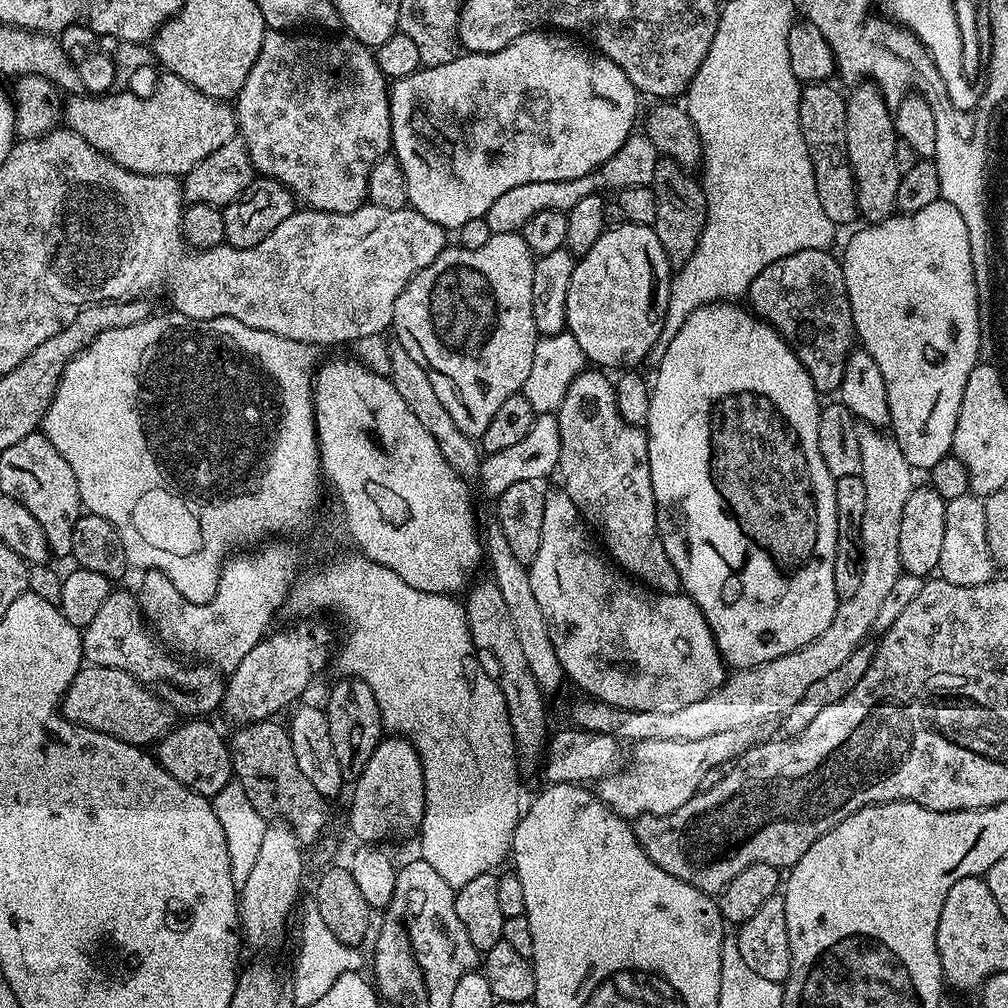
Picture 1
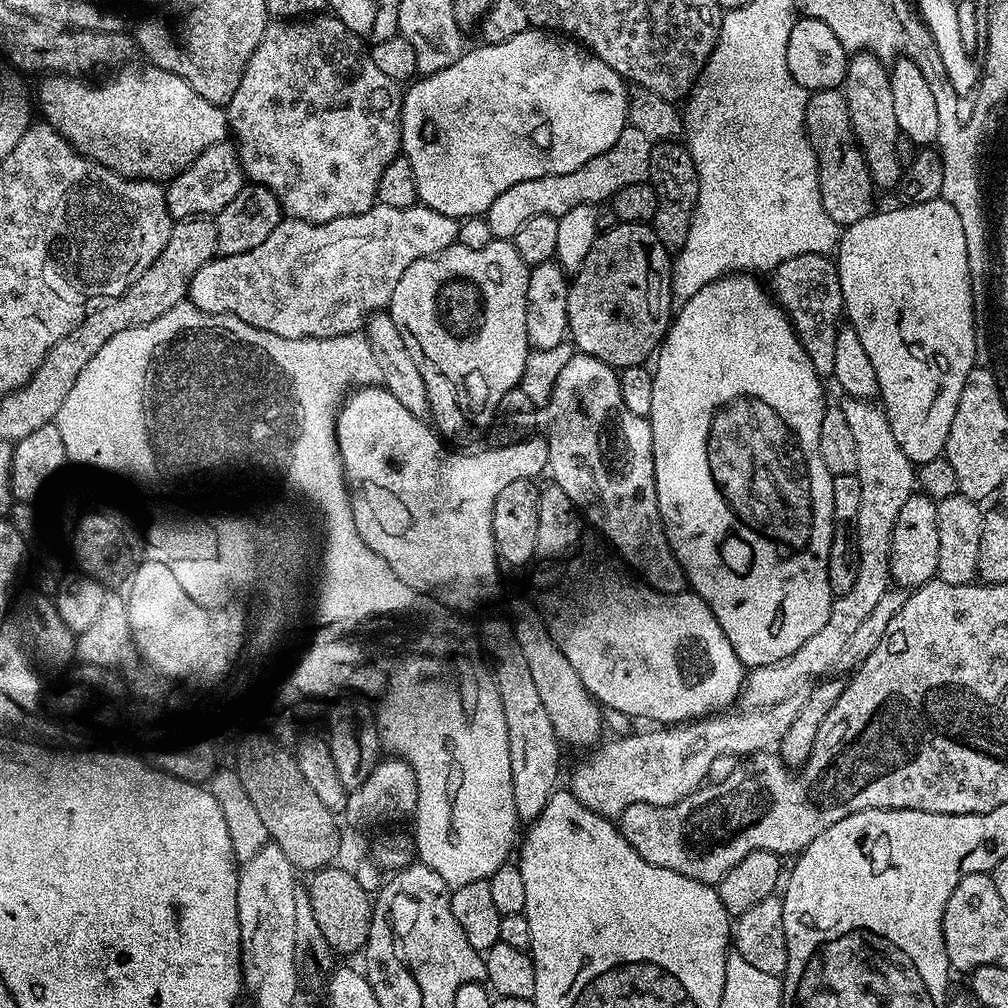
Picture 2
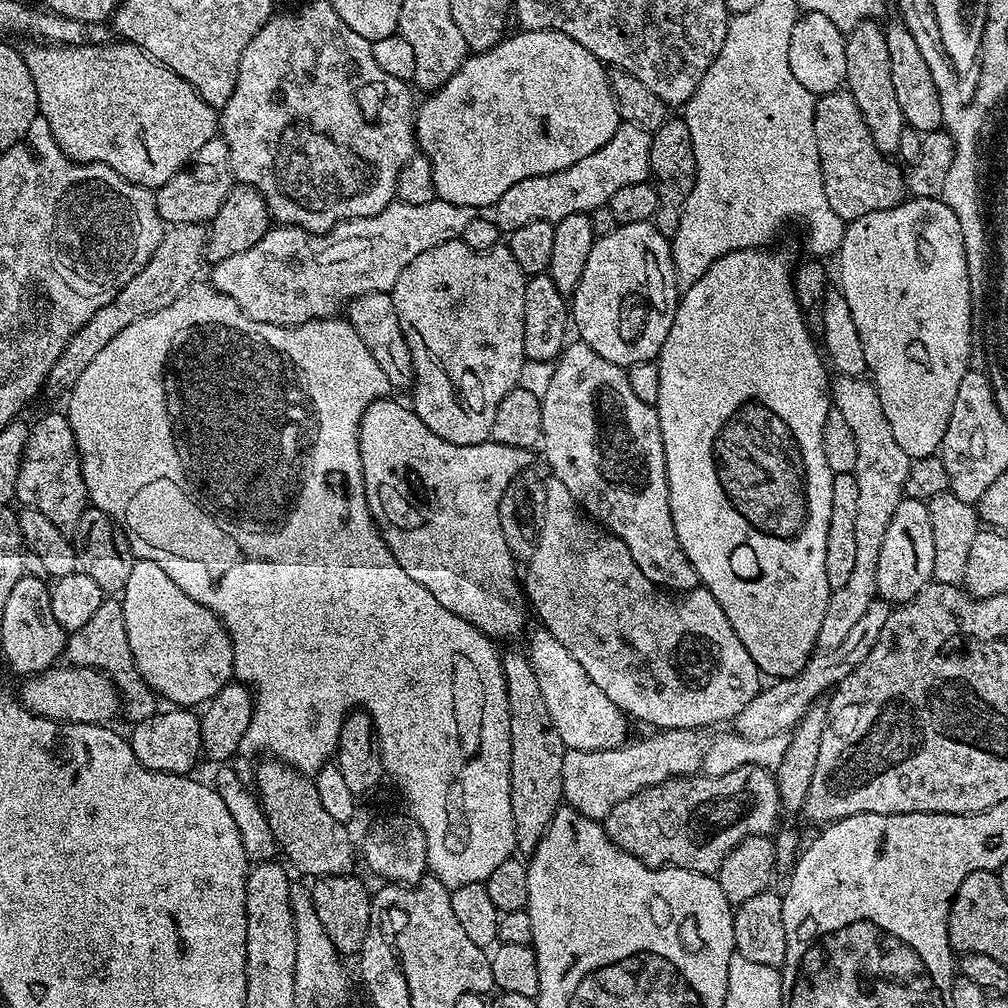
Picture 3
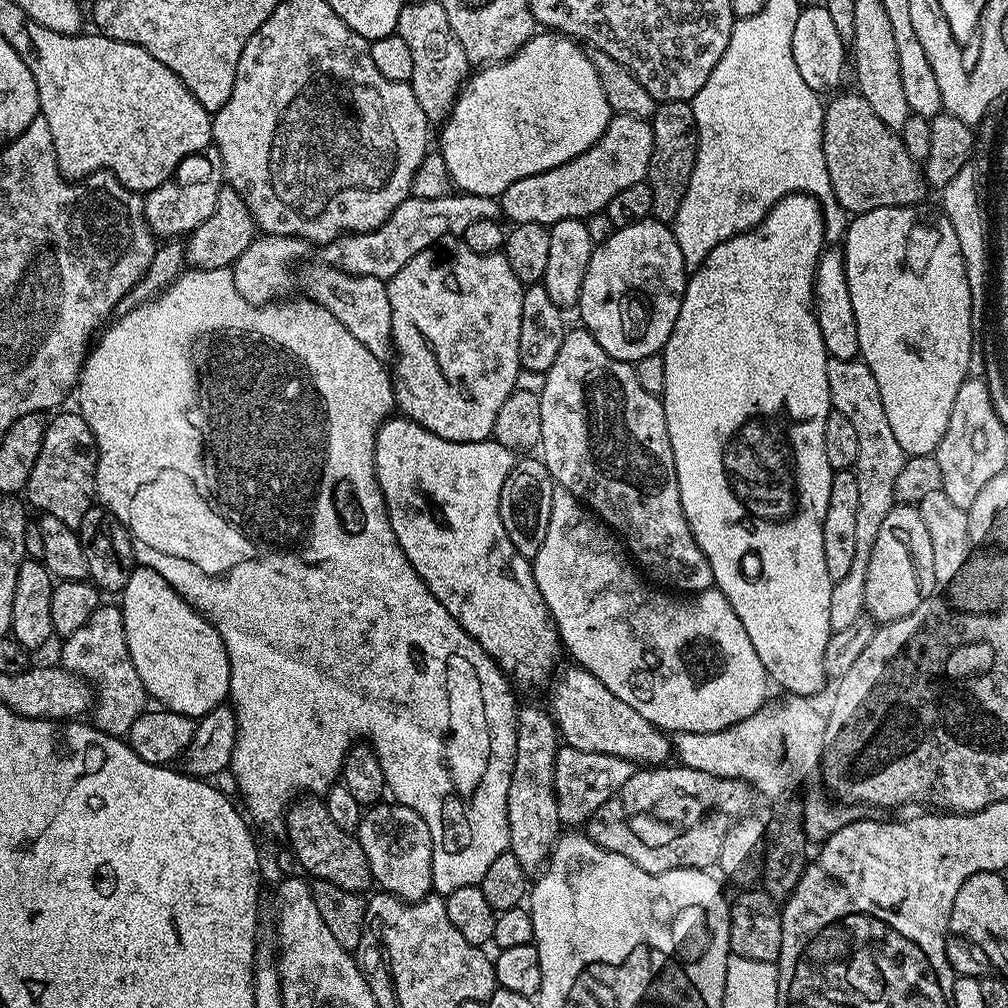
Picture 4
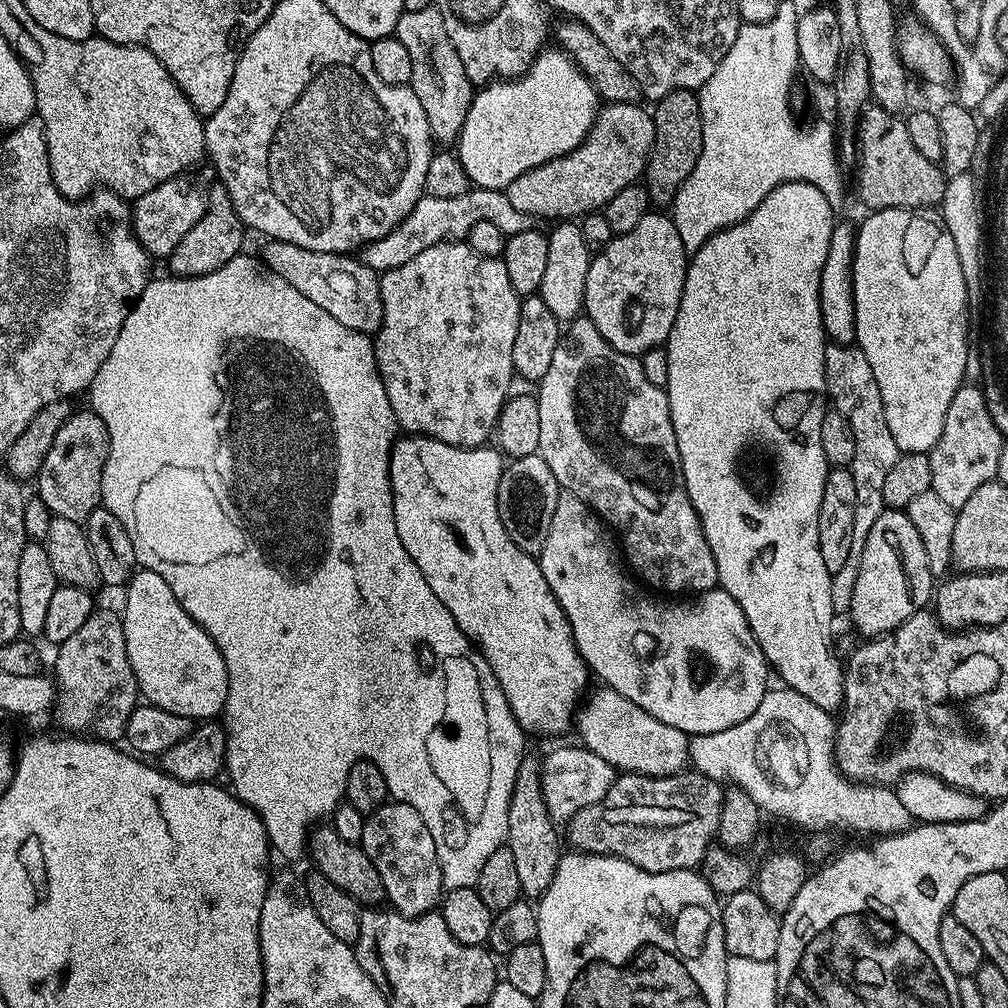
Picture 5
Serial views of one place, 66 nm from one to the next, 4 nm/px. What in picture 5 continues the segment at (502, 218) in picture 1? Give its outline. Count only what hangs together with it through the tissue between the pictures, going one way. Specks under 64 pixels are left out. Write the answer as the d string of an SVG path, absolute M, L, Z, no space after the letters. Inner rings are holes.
M605 103L596 113L596 120L588 131L588 137L577 148L570 150L565 156L547 160L545 164L534 170L526 170L526 174L510 182L506 190L510 198L510 206L514 206L514 210L522 210L522 214L533 218L539 218L539 216L583 218L603 209L620 190L637 183L645 175L656 127L652 121L653 113L649 109L647 112L646 109L640 107L639 103Z

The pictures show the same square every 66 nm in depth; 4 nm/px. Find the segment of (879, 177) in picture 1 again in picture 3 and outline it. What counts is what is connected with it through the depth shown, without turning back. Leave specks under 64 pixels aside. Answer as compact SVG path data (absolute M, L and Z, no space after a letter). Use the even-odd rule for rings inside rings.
M875 19L864 20L853 32L847 33L846 46L846 90L858 102L862 118L874 138L874 146L885 154L898 153L898 138L906 127L902 109L894 94L890 72L890 53L887 50L885 29Z

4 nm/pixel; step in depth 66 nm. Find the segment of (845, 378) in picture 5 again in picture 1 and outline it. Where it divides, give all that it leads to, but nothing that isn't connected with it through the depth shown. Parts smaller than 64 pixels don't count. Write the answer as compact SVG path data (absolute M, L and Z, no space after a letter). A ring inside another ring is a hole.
M860 424L858 427L858 446L862 449L862 466L860 477L866 482L866 510L862 514L862 538L860 549L862 550L862 583L858 585L858 591L854 598L841 600L837 603L834 619L830 626L822 630L814 642L786 654L782 658L774 658L765 664L759 664L753 668L741 668L733 671L725 679L720 687L706 698L698 698L698 702L690 702L690 706L682 706L682 710L670 710L659 712L658 710L642 710L641 708L624 707L618 704L605 704L595 698L580 698L572 708L571 723L575 727L583 728L585 732L597 732L614 737L621 742L698 742L698 738L710 738L710 734L726 734L727 732L742 732L751 729L751 724L760 724L763 720L772 720L783 717L784 713L806 694L806 690L815 681L820 680L827 673L835 670L840 663L846 662L854 650L869 639L868 632L873 631L874 618L878 618L878 610L882 607L882 601L886 599L888 591L893 588L894 582L902 574L900 559L898 558L898 534L902 527L902 509L906 506L906 498L910 498L914 487L914 470L906 462L898 442L892 439L887 431L874 428L870 424Z

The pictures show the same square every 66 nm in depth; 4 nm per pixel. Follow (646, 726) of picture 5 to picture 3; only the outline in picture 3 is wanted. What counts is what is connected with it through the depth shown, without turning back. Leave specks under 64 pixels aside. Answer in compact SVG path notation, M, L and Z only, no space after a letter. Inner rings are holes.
M529 627L526 632L526 637L528 636L526 655L534 670L534 678L538 678L538 686L542 689L542 699L546 702L546 710L550 713L551 720L554 721L554 730L558 730L558 738L562 738L565 749L601 752L621 748L624 744L629 743L629 717L625 716L623 710L618 706L614 706L614 702L610 702L610 698L606 698L606 694L602 694L602 690L598 690L598 686L594 686L594 682L590 682L590 674L586 674L586 670L582 670L578 658L574 658L574 654L570 654L566 650L566 646L562 646L562 642L558 642L558 638L554 638L554 634L550 634L548 628L535 627Z

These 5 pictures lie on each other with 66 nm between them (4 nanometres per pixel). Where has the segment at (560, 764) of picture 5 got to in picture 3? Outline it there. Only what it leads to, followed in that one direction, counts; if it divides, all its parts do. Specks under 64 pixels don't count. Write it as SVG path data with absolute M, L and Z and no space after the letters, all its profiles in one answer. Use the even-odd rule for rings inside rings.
M669 728L652 735L656 736L633 739L614 750L567 749L562 762L563 803L586 818L602 822L618 802L626 802L626 798L667 780L687 778L701 771L706 740L697 729Z

